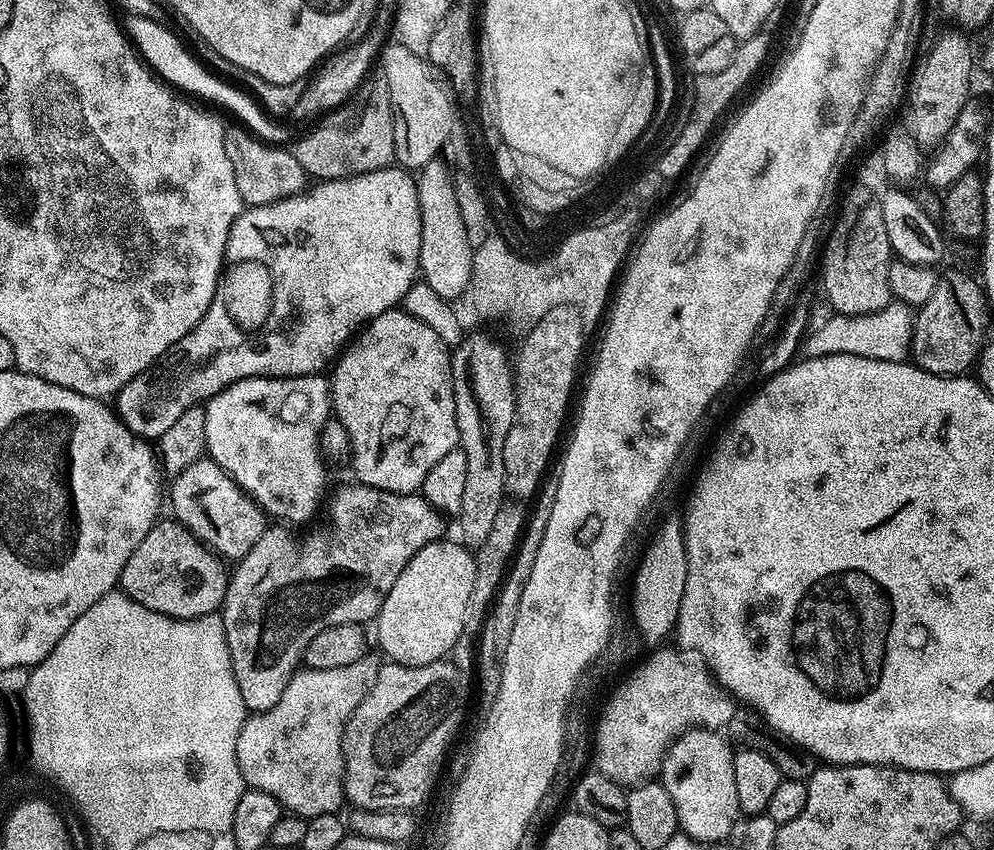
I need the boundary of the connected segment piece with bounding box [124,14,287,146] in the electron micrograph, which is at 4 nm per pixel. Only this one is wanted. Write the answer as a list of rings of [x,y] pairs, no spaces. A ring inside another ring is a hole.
[[[135,14],[129,15],[127,18],[127,22],[124,22],[125,35],[131,40],[133,47],[136,48],[137,53],[147,64],[147,67],[166,84],[174,87],[181,93],[186,92],[184,94],[189,97],[196,96],[230,112],[257,139],[276,146],[283,144],[286,140],[287,133],[282,125],[267,116],[261,106],[247,94],[234,89],[229,83],[215,78],[214,74],[210,74],[197,59],[194,59],[189,54],[178,38],[175,38],[174,34],[170,33],[170,30],[165,30],[156,22]]]

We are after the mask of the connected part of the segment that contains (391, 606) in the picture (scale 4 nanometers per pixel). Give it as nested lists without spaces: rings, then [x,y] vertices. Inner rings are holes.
[[[441,538],[422,546],[422,550],[406,562],[406,570],[398,574],[398,582],[390,586],[390,594],[386,594],[386,602],[382,602],[374,627],[380,639],[379,651],[389,661],[426,666],[445,659],[462,634],[466,602],[474,587],[475,558],[463,543],[455,544],[448,539]]]

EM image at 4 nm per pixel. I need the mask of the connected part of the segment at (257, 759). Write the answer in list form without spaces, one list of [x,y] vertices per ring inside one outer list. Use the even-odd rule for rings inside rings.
[[[375,655],[363,656],[358,658],[358,662],[350,662],[350,666],[338,666],[334,670],[297,670],[292,673],[282,698],[278,698],[270,710],[257,712],[245,719],[238,736],[236,753],[248,788],[257,788],[270,794],[279,801],[281,809],[305,818],[341,811],[340,807],[346,804],[344,734],[348,730],[348,720],[366,698],[380,673],[382,660]]]

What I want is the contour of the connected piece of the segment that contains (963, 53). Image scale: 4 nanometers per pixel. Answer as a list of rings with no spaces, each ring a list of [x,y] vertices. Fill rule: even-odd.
[[[944,32],[922,60],[923,56],[910,76],[910,91],[906,97],[907,127],[921,149],[932,150],[950,134],[950,126],[954,126],[962,106],[970,99],[968,87],[972,84],[972,68],[974,72],[974,44],[960,32]]]

